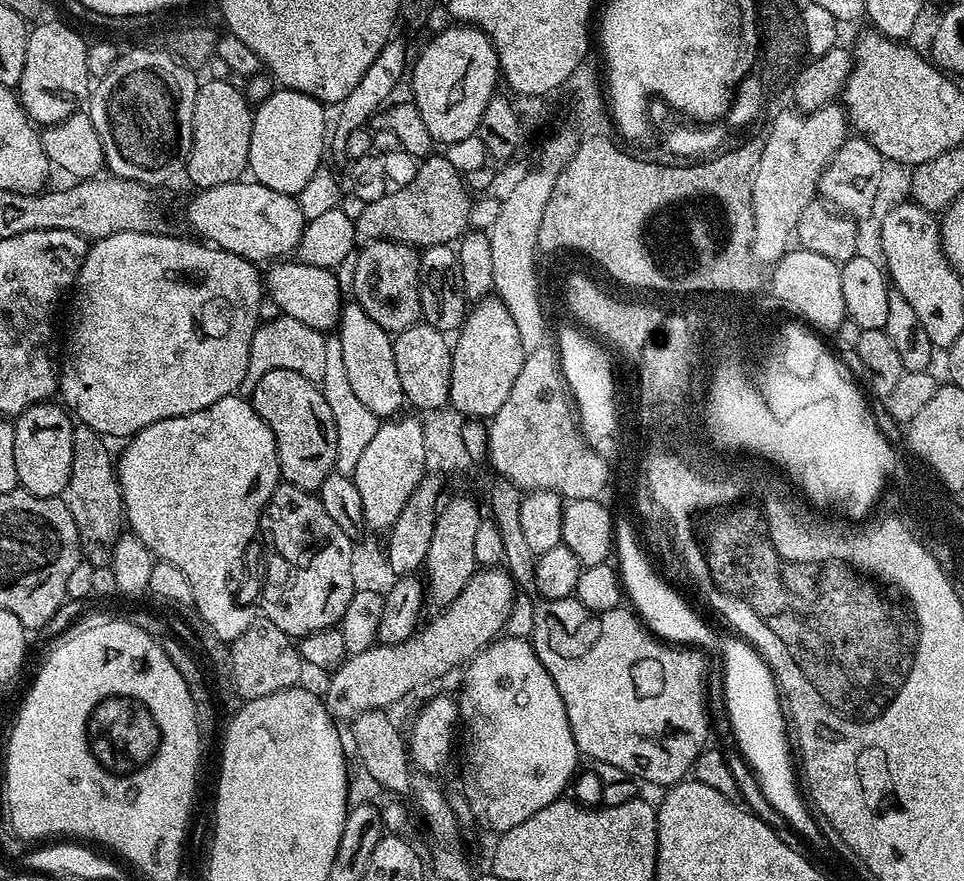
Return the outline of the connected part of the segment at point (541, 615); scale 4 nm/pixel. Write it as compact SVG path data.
M570 596L561 600L541 599L539 603L540 605L532 612L532 633L530 633L532 648L538 654L542 666L546 666L550 678L554 678L554 686L558 686L558 694L562 694L562 702L566 706L566 718L570 718L570 730L574 734L574 742L579 752L585 757L589 756L596 764L618 766L618 770L626 770L628 776L640 782L649 780L652 784L664 784L663 786L679 784L691 773L698 754L703 752L709 743L704 736L704 708L700 708L700 667L702 667L700 654L693 648L667 647L654 640L648 640L648 629L645 628L644 621L635 611L624 606L605 612L592 612L586 606L582 606L582 602Z

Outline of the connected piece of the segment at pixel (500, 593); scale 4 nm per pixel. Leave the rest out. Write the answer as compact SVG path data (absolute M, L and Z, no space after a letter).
M481 567L470 582L466 582L466 590L462 590L448 608L437 611L428 625L425 623L413 632L405 644L377 643L370 650L362 650L362 654L349 656L337 672L331 673L328 693L322 696L328 712L337 721L351 722L375 708L391 709L391 704L398 703L415 688L431 680L439 682L446 670L467 665L501 635L500 627L512 612L516 594L518 587L503 567Z

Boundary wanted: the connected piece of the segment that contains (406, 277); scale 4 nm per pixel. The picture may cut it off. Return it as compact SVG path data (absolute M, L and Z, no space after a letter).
M379 240L363 245L355 253L356 265L352 268L352 292L354 302L382 326L389 334L406 330L421 319L420 315L420 252L410 244L399 244L393 240Z

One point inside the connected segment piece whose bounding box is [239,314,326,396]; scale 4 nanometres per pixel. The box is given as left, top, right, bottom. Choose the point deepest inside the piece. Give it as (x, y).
(285, 343)

